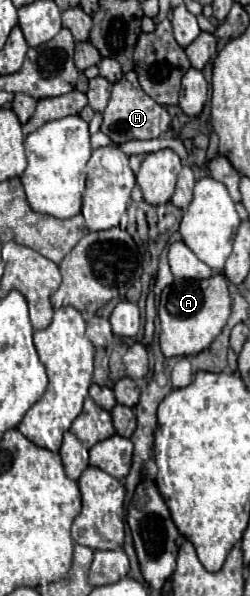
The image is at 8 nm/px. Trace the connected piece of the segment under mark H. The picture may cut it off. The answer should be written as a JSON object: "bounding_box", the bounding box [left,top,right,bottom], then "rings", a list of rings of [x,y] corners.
{"bounding_box":[101,71,171,145],"rings":[[[135,71],[125,73],[111,89],[111,99],[109,105],[103,113],[103,125],[101,131],[105,135],[111,137],[111,141],[115,145],[131,141],[131,139],[155,139],[159,137],[163,131],[167,131],[171,125],[171,117],[165,111],[165,107],[161,107],[159,103],[155,103],[151,97],[147,97],[147,93],[143,93]]]}

